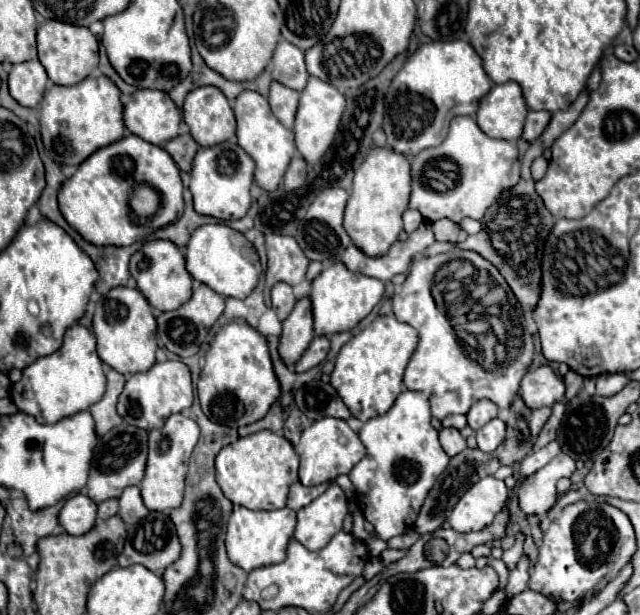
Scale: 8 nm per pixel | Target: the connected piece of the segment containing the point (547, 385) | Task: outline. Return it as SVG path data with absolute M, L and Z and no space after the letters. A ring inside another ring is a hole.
M545 364L523 376L519 392L529 408L553 406L555 402L565 400L565 382L549 364Z

